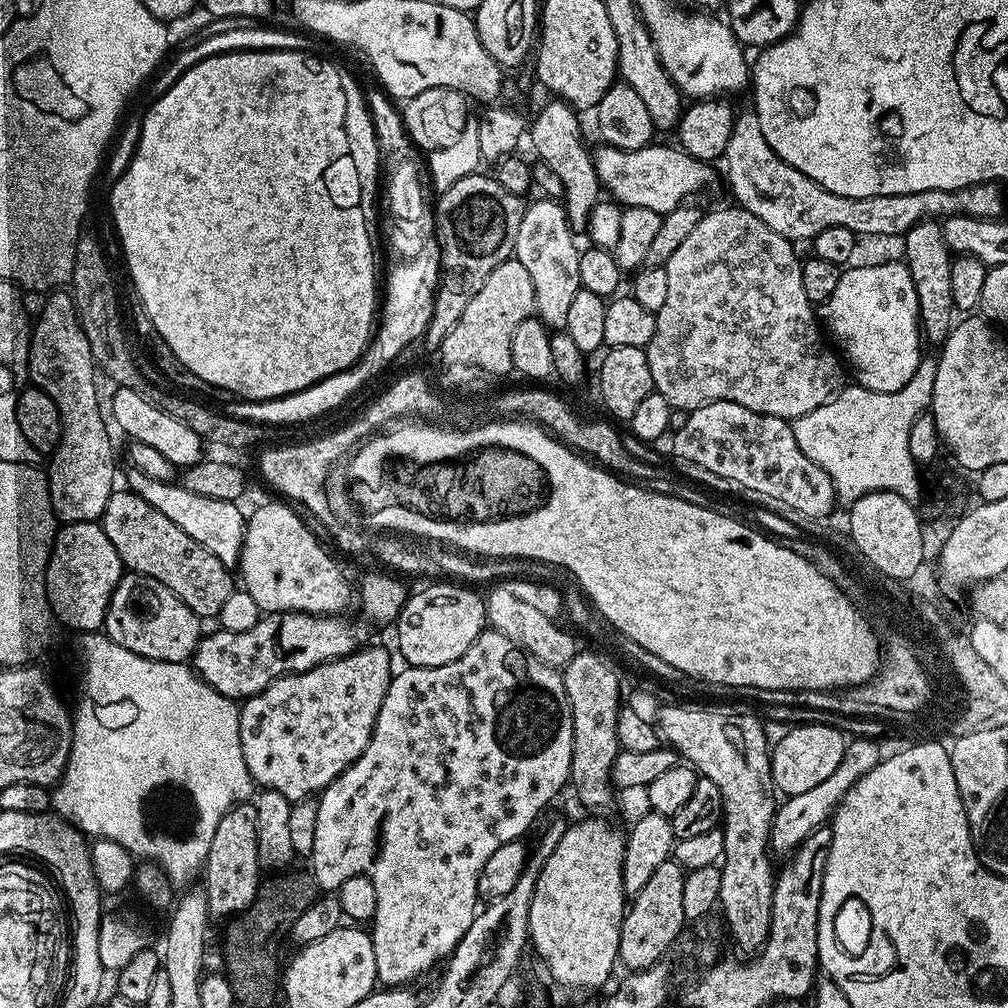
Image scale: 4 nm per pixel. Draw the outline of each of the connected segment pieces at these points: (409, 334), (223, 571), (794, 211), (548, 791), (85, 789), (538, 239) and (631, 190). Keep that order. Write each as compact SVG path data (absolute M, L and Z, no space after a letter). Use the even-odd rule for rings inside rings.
M428 234L426 240L420 240L418 260L410 266L406 264L387 265L388 285L382 288L382 315L378 327L363 356L342 372L336 372L324 380L319 380L301 392L292 392L275 400L258 400L255 402L232 402L226 408L227 415L238 420L251 420L265 426L271 424L296 424L299 420L312 420L323 412L339 406L343 400L348 400L363 384L368 384L387 364L392 364L412 343L419 341L425 335L431 321L432 307L435 306L437 285L440 283L441 246L436 234Z
M131 490L113 491L110 502L106 502L106 510L102 517L102 527L106 538L114 550L118 550L118 558L124 563L128 572L138 572L149 576L162 586L169 588L190 610L201 618L219 617L222 606L226 606L226 598L234 591L233 573L210 550L203 548L186 530L174 526L162 510L150 506L137 492Z
M748 110L732 121L732 133L726 142L722 164L728 167L728 184L736 195L735 203L745 208L754 218L762 218L770 230L778 230L787 240L811 242L822 230L830 226L843 226L857 238L864 236L903 237L916 224L924 220L936 220L955 216L961 212L966 216L981 216L987 220L999 217L1000 192L995 183L974 184L959 192L950 190L926 190L918 194L886 194L870 198L846 198L834 194L818 182L806 178L794 166L790 166L766 142L762 126L755 111Z
M485 630L480 633L479 638L470 646L470 650L466 650L466 654L462 654L460 660L454 662L446 662L446 666L434 666L433 668L414 668L411 666L404 666L393 675L390 686L386 690L386 698L382 702L382 710L378 710L378 718L376 725L372 731L370 742L366 746L366 750L359 758L359 763L363 764L396 764L396 768L360 768L361 766L353 767L351 770L344 773L343 776L334 778L334 782L330 782L330 786L326 786L323 792L318 796L318 822L314 826L314 850L310 857L310 875L316 879L317 889L324 892L336 892L347 878L354 878L355 876L368 876L370 882L374 882L374 890L378 890L378 910L376 917L370 921L370 935L372 937L372 945L374 946L374 954L376 955L376 979L381 985L384 986L408 986L419 978L423 972L428 972L436 963L443 961L445 958L452 955L453 945L440 944L440 936L452 936L453 941L461 940L466 934L466 930L470 926L470 922L476 916L478 911L478 895L479 890L479 874L486 862L489 861L490 856L494 854L500 846L505 846L506 843L514 843L519 841L524 835L523 832L535 822L540 816L540 811L559 794L564 788L564 783L569 783L572 775L572 747L574 746L574 722L572 721L572 707L570 706L570 698L566 694L566 686L564 685L563 675L556 674L556 676L540 676L541 669L535 663L529 662L530 657L519 644L515 644L509 636L502 632L495 630Z
M187 663L176 668L176 676L164 676L156 692L148 688L136 700L132 696L112 696L108 704L100 704L100 712L108 712L108 716L96 716L96 700L81 688L77 700L72 712L70 754L64 773L51 789L51 811L85 837L118 842L133 857L159 865L173 885L191 885L208 859L218 822L238 798L251 797L254 792L254 781L242 754L237 701L218 694Z
M552 198L539 199L525 207L522 222L518 222L513 257L529 271L530 280L534 284L537 317L549 329L560 330L566 322L571 301L581 288L578 271L580 250L576 248L574 233L568 225L563 205Z
M651 142L640 149L602 148L594 156L596 177L600 179L603 191L621 206L642 206L646 210L667 214L681 207L687 196L694 195L712 180L711 163L695 160L676 146L667 148L664 144Z

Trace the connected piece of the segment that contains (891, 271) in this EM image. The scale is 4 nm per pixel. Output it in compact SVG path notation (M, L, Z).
M899 259L897 260L898 261L888 260L885 264L860 264L857 268L852 268L853 266L845 267L838 278L838 286L834 286L834 294L830 294L830 298L825 300L822 305L823 323L826 325L830 336L830 331L832 331L833 337L831 336L831 339L834 341L834 344L834 339L836 339L837 345L835 344L835 347L842 353L847 367L851 369L851 371L852 368L856 371L855 383L861 388L874 390L875 392L902 390L902 386L906 386L906 382L910 382L910 378L914 378L914 370L918 370L918 362L922 355L922 349L920 349L920 344L922 345L922 333L920 331L920 315L918 314L918 293L914 290L914 278L910 278L910 270L908 269L907 263L901 262Z

